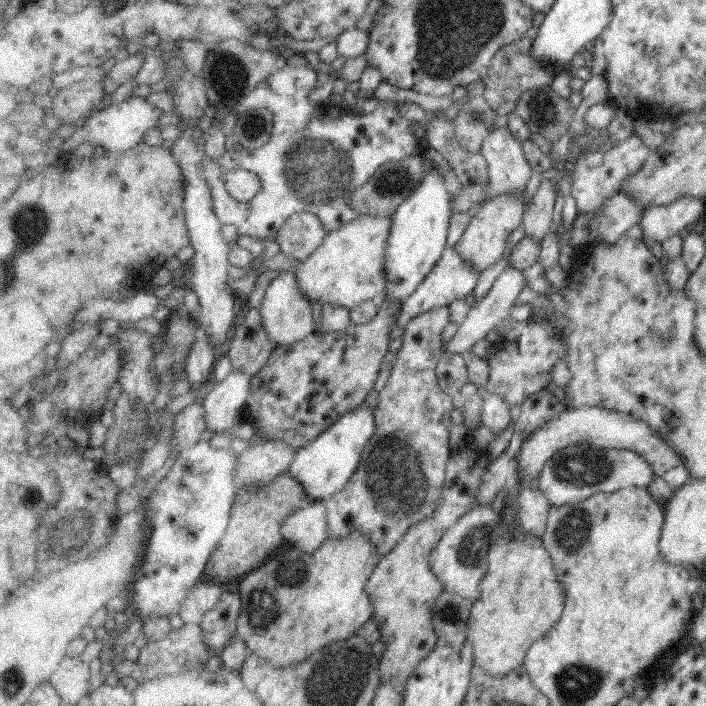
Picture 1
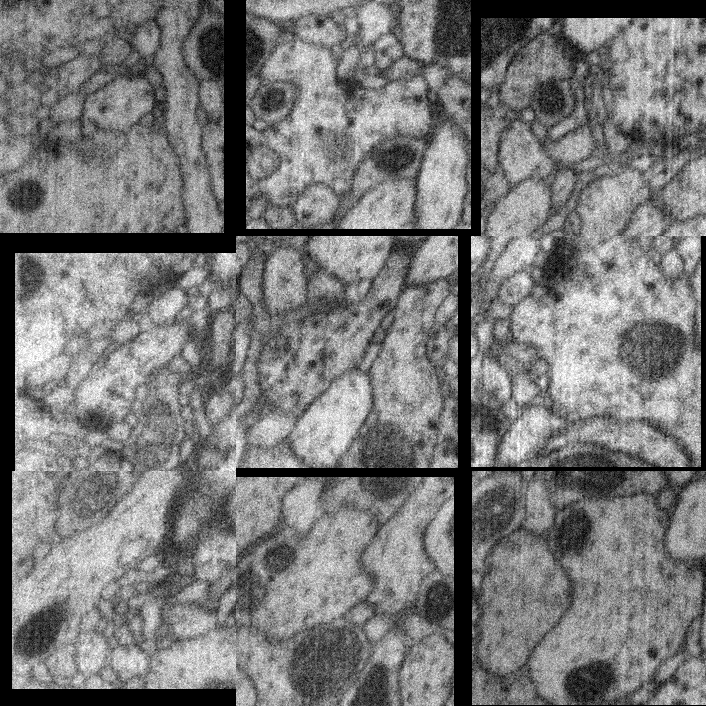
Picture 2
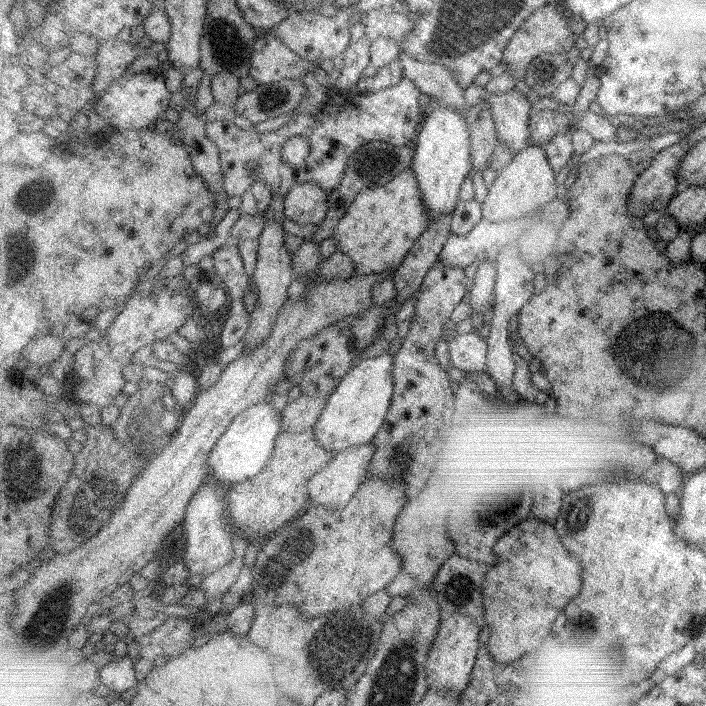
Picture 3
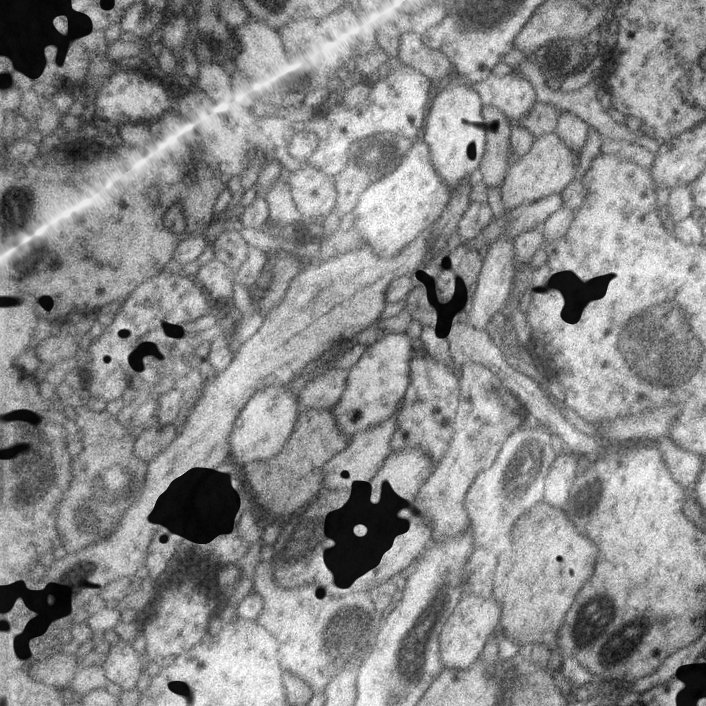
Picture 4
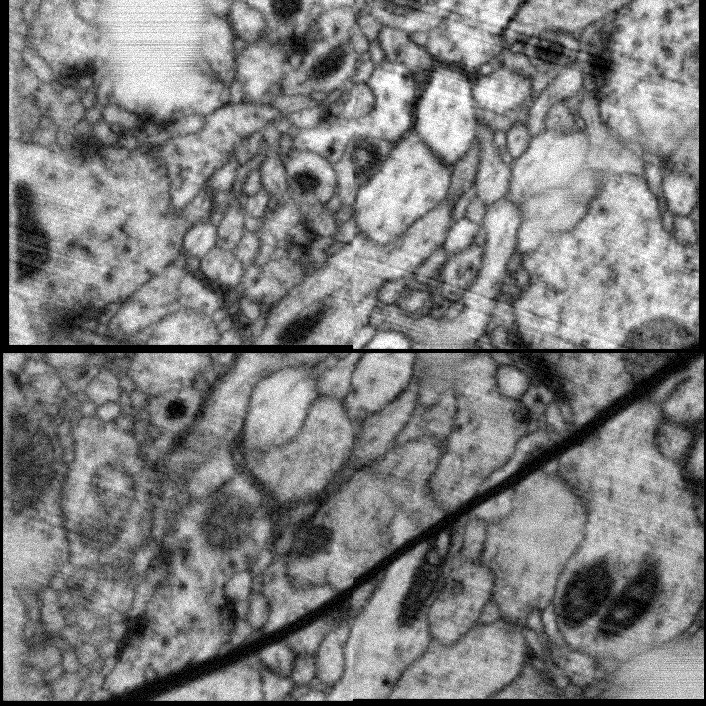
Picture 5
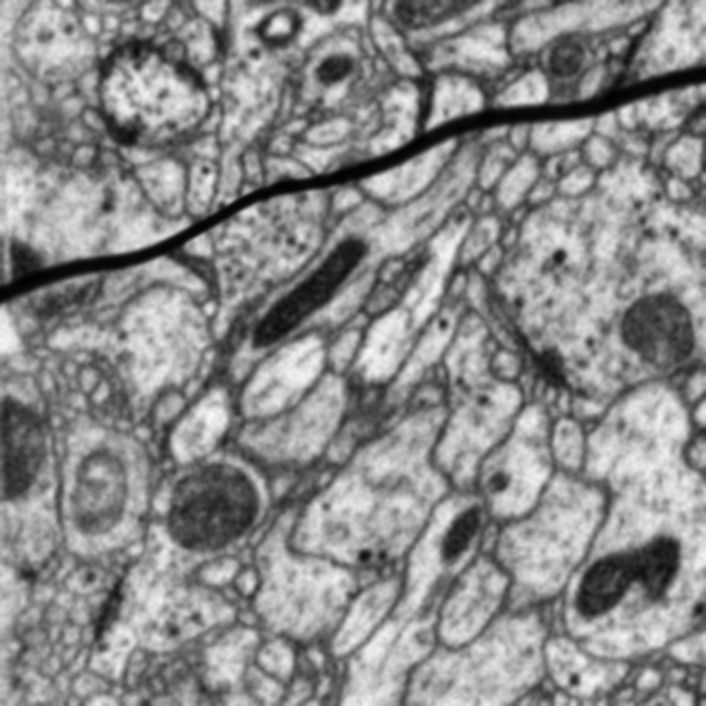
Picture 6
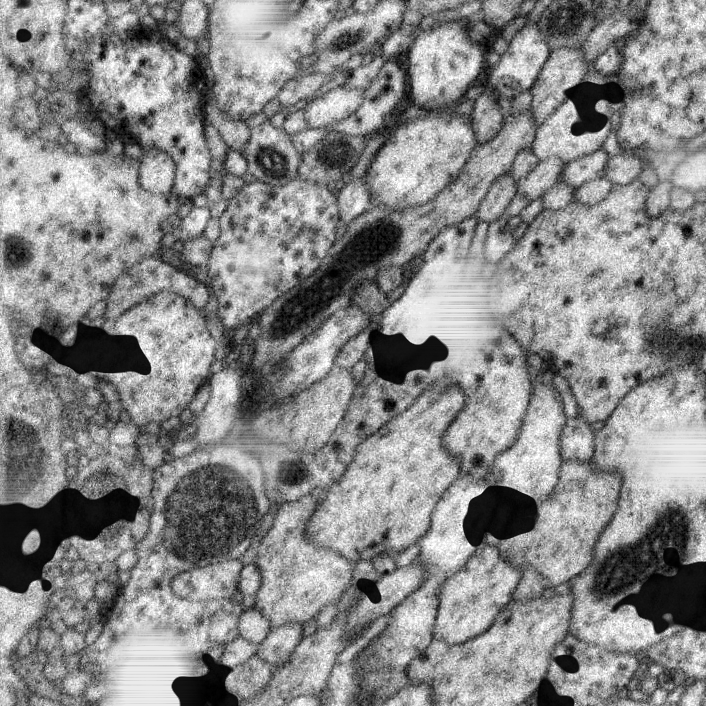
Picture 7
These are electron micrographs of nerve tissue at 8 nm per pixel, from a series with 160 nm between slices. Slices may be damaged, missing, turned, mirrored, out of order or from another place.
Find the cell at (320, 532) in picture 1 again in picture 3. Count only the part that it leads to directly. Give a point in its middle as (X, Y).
(335, 487)

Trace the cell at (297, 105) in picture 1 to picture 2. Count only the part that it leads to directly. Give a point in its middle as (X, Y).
(336, 125)

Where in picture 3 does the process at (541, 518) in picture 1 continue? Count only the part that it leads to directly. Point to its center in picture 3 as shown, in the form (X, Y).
(549, 493)

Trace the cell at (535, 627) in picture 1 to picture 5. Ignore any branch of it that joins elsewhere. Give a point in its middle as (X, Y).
(527, 554)

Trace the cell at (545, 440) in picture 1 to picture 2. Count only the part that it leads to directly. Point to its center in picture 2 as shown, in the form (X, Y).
(639, 438)

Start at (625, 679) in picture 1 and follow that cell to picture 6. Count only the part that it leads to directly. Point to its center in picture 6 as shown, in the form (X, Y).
(651, 579)

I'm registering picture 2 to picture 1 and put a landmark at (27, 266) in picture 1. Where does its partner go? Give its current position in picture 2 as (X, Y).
(44, 269)

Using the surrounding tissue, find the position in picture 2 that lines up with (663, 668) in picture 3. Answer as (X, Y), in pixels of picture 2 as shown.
(664, 666)

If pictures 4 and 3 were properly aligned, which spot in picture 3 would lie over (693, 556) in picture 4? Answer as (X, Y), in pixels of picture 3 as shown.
(686, 560)

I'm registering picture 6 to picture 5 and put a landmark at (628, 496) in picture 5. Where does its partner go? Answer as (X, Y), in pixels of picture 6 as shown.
(636, 511)

